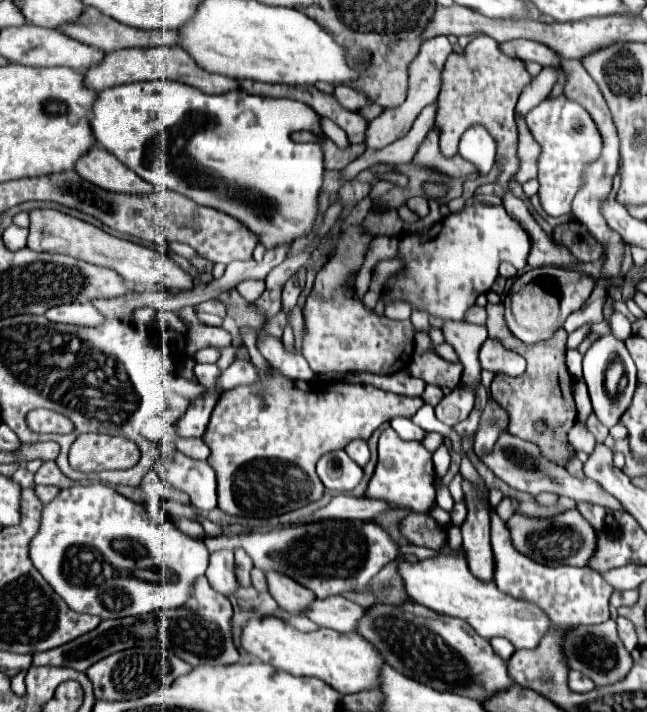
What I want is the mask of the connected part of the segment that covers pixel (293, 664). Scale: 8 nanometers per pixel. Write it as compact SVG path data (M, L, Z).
M278 617L248 619L240 637L240 645L248 655L262 663L292 675L314 675L332 685L342 695L376 687L380 667L384 665L384 659L380 659L372 643L368 643L358 633L338 633L334 629L302 633Z

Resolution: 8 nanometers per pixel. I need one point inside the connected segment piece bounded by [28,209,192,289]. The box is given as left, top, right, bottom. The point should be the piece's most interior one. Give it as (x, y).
(52, 231)

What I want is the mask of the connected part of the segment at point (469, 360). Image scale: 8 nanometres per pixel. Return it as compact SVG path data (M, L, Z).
M444 321L442 333L446 343L450 343L460 355L460 363L464 365L462 381L476 387L480 383L478 351L486 339L486 329L466 321Z

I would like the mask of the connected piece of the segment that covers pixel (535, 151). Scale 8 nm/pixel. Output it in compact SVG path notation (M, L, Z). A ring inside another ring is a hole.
M516 117L516 125L518 125L518 153L520 153L520 169L516 173L516 181L526 183L528 179L536 179L538 175L538 157L542 149L528 131L524 119Z

